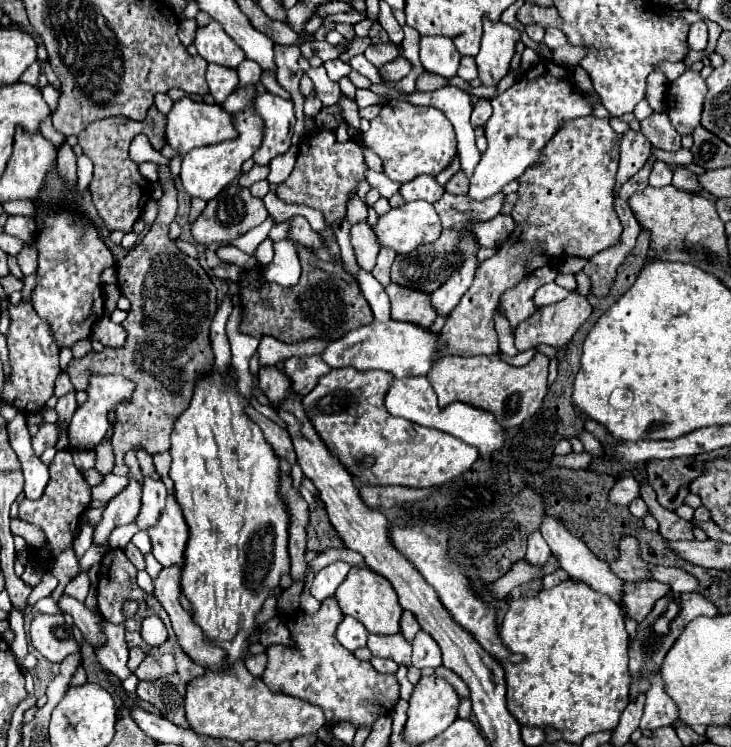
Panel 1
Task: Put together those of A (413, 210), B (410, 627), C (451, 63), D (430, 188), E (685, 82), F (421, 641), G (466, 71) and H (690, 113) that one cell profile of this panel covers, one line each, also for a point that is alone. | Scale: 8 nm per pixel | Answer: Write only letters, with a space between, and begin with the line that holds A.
A
B
C
D
E H
F
G

